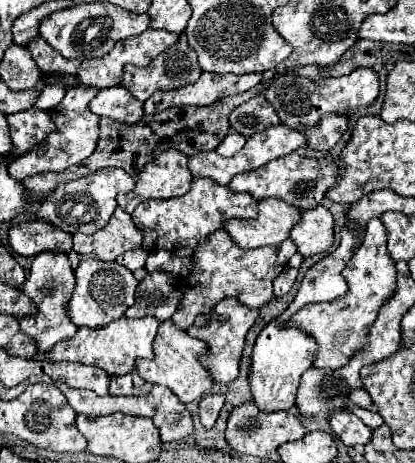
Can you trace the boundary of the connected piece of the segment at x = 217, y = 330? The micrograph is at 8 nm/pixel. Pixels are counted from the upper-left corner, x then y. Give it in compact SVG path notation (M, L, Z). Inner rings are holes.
M225 298L223 302L219 302L212 312L214 317L211 320L211 324L207 328L197 328L197 326L189 326L187 328L187 334L189 336L195 336L197 340L201 342L207 342L207 354L203 354L199 358L199 362L203 362L201 366L211 374L211 380L217 382L217 384L229 384L237 378L239 374L239 358L241 358L241 352L243 352L243 344L245 344L245 334L247 330L253 326L259 310L251 310L247 306L243 306L239 300L235 298ZM227 316L227 322L225 324L219 324L219 317Z

